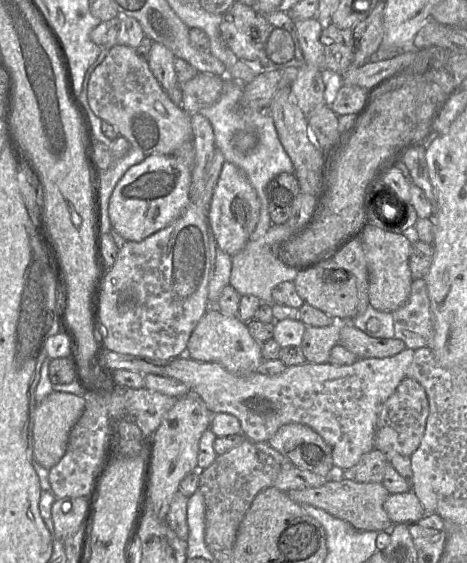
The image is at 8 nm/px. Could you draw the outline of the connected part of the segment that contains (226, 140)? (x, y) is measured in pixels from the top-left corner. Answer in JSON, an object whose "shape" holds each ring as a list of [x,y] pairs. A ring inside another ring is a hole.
{"shape":[[[228,75],[222,78],[227,81],[227,84],[220,98],[214,104],[202,108],[198,113],[206,117],[211,123],[216,148],[223,153],[227,162],[234,164],[244,172],[257,193],[260,201],[260,215],[258,223],[249,239],[250,241],[255,241],[264,236],[272,225],[266,195],[268,183],[280,173],[286,172],[295,174],[295,168],[280,142],[274,119],[269,110],[243,109],[240,106],[240,100],[243,96],[243,85],[247,83],[231,82],[231,77]],[[240,130],[255,130],[258,134],[258,143],[249,153],[242,153],[232,145],[233,135]]]}

